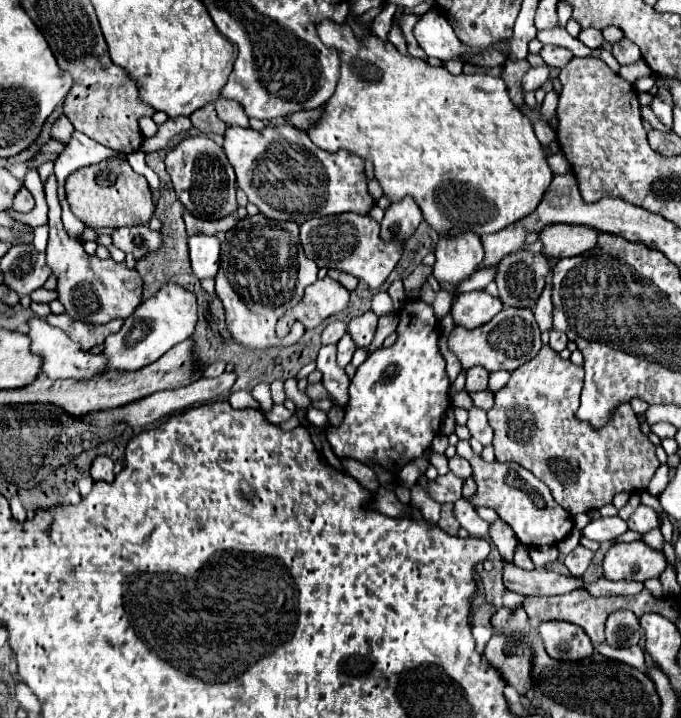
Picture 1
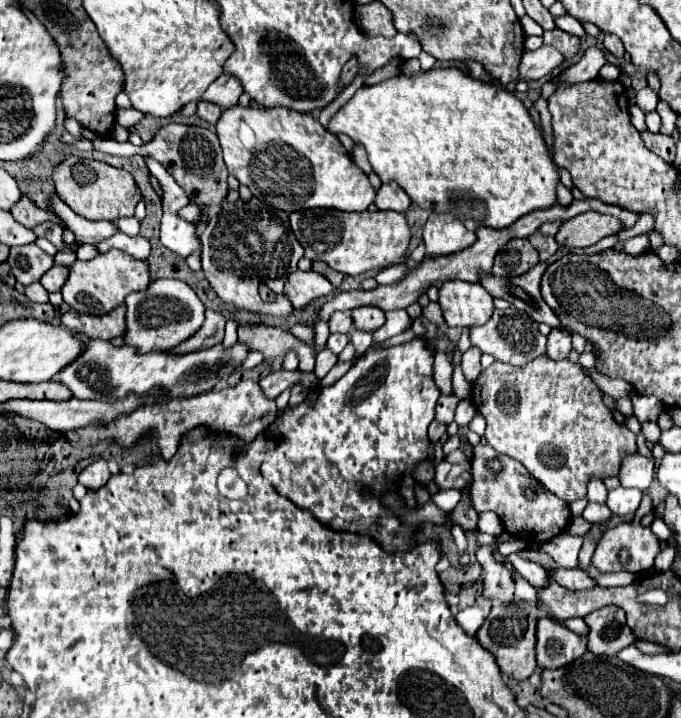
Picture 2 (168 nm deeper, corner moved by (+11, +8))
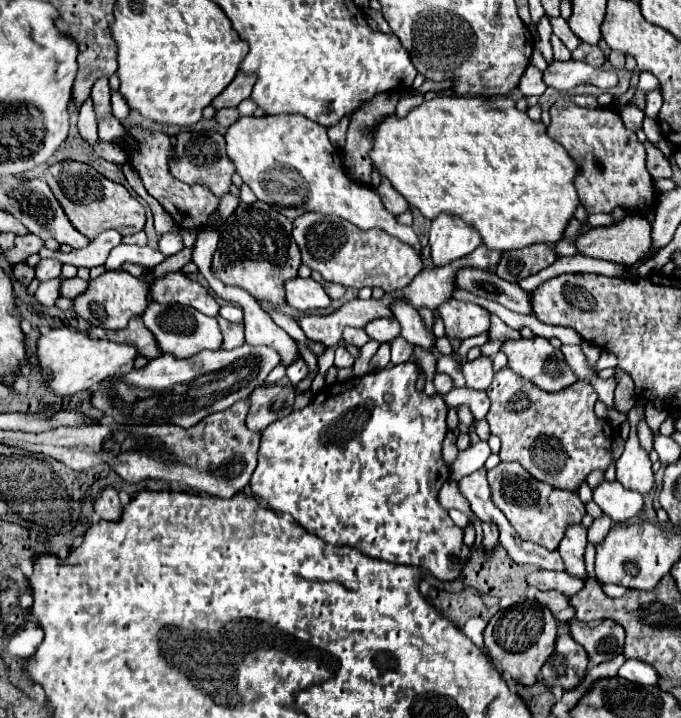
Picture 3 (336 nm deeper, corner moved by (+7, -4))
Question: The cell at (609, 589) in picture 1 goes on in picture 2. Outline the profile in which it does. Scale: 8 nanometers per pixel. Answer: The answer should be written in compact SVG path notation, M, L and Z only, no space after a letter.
M556 568L554 572L556 572L554 580L556 580L560 586L568 588L568 590L590 590L590 588L596 588L596 586L598 586L596 580L594 580L588 572L578 570L578 568L572 568L572 570Z

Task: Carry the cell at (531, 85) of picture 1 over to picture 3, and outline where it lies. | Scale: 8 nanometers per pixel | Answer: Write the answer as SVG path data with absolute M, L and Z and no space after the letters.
M570 60L570 62L554 62L544 72L546 86L552 86L556 90L572 90L580 84L592 84L600 90L610 90L618 84L618 76L614 70L602 70L596 66L590 66L586 62Z

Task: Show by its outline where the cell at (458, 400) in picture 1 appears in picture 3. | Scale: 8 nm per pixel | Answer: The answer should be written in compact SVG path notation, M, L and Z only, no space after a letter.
M436 374L436 376L434 376L434 386L436 386L436 390L438 390L440 394L448 394L448 392L454 388L452 378L450 378L448 374Z

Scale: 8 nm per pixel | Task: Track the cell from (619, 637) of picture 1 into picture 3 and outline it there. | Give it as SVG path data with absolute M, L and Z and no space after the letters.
M592 620L592 622L570 622L570 636L584 646L590 662L600 664L616 654L622 654L624 628L614 620Z

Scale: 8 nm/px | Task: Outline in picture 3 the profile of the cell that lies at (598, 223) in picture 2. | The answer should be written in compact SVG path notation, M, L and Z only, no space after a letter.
M626 214L624 220L614 226L608 226L608 228L598 226L598 228L592 228L590 232L582 234L578 238L576 246L578 246L580 254L584 254L584 256L616 262L622 266L632 266L632 264L652 256L652 224L642 214Z

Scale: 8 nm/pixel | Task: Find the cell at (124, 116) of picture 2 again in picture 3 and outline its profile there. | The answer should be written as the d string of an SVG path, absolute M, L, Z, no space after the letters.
M112 92L112 114L114 114L120 122L126 122L128 112L130 112L130 108L128 108L126 100L122 98L122 94L120 94L120 92Z

